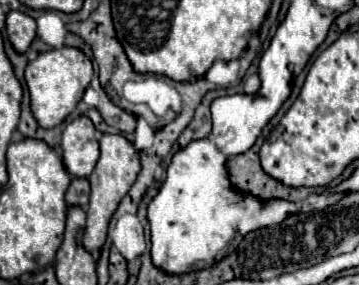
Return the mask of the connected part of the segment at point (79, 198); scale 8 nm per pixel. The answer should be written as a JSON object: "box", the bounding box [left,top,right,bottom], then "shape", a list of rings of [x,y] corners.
{"box":[65,178,89,210],"shape":[[[73,178],[65,200],[69,206],[81,206],[85,210],[89,204],[89,182],[85,178]]]}

